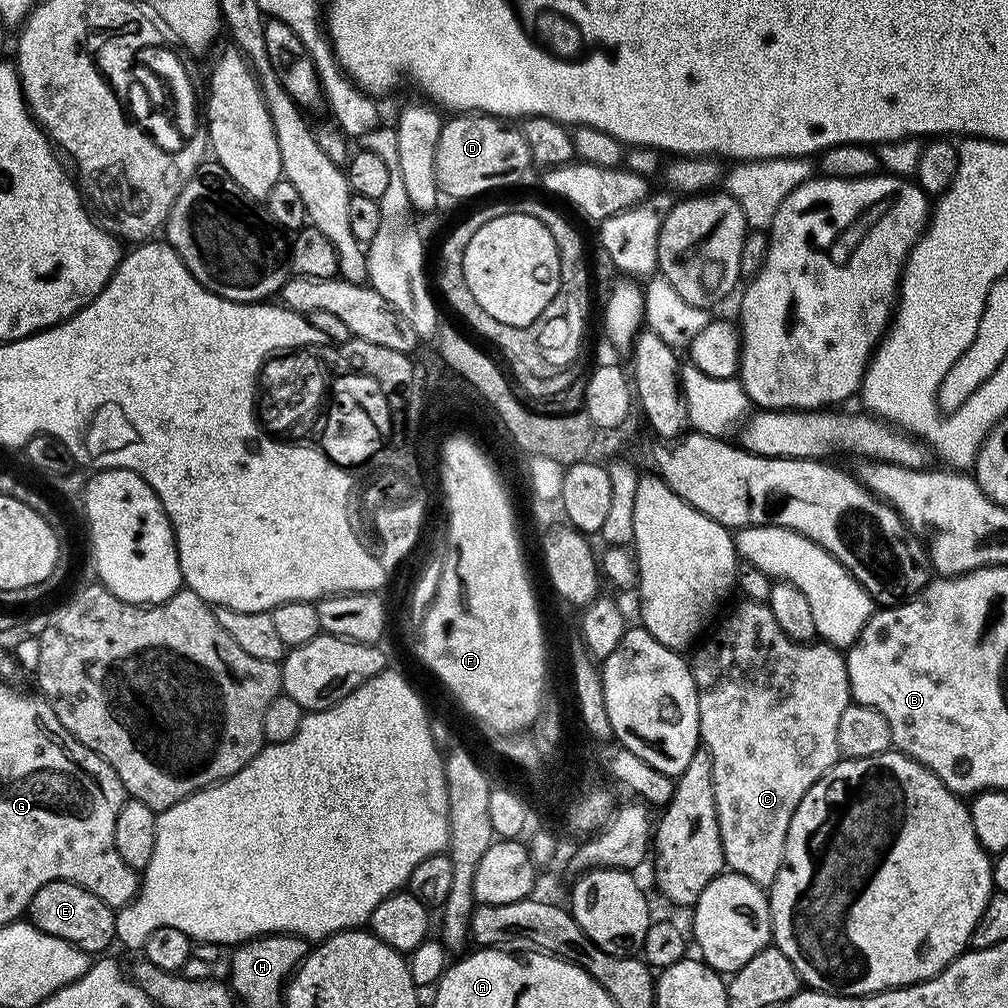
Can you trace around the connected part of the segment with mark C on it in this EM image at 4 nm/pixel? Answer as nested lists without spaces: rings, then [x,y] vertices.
[[[747,598],[741,601],[716,629],[707,633],[708,641],[706,636],[691,653],[690,667],[698,690],[700,743],[714,762],[714,802],[718,806],[724,863],[768,890],[784,861],[786,834],[794,810],[798,810],[810,786],[841,759],[838,722],[853,699],[841,649],[823,642],[792,640],[778,626],[767,603]]]

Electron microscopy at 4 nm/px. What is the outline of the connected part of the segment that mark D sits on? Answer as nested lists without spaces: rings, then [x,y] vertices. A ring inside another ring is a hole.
[[[482,112],[452,114],[441,123],[436,147],[436,187],[441,193],[453,196],[456,200],[468,200],[471,196],[480,196],[483,192],[492,192],[495,188],[504,188],[507,184],[516,184],[524,176],[527,168],[533,167],[530,146],[522,138],[515,123],[499,116],[490,116]]]

